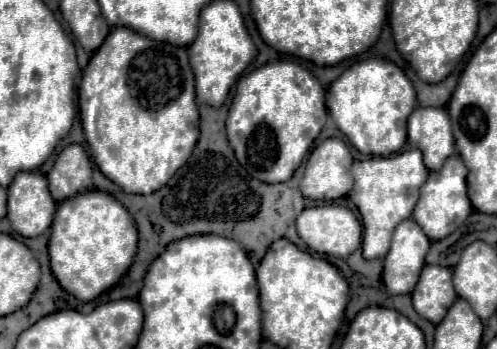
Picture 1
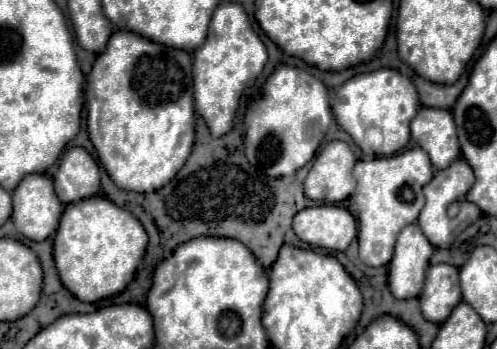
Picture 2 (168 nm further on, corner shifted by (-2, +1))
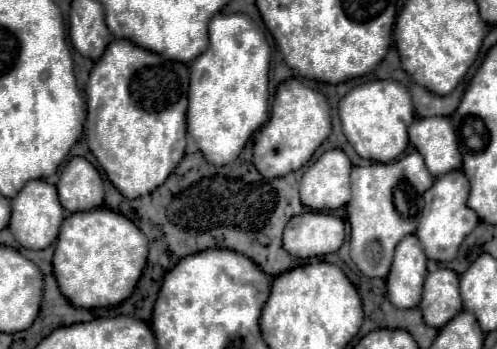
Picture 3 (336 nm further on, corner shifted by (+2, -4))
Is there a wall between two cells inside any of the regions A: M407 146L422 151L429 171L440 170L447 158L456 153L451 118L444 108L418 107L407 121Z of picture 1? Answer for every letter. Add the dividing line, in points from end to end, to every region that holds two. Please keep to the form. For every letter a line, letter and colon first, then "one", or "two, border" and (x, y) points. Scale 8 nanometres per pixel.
A: one

